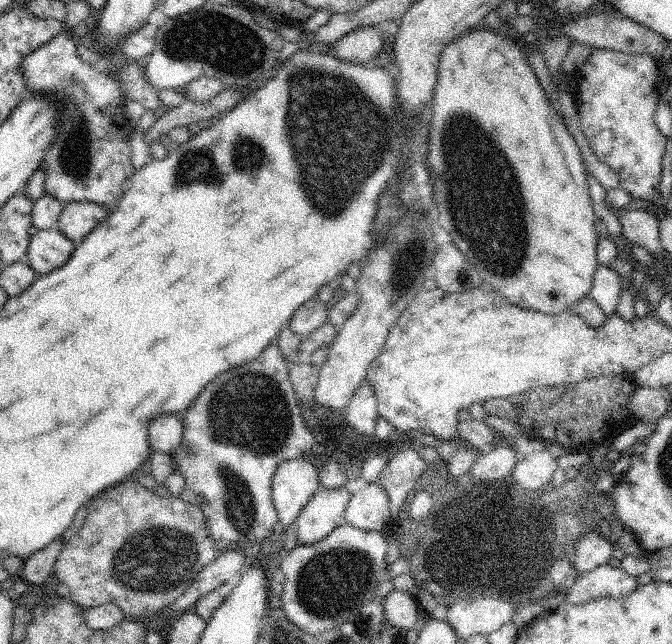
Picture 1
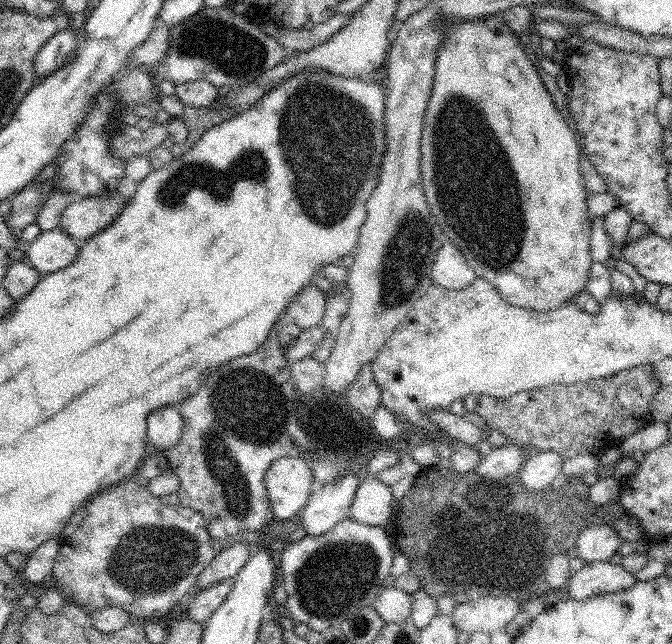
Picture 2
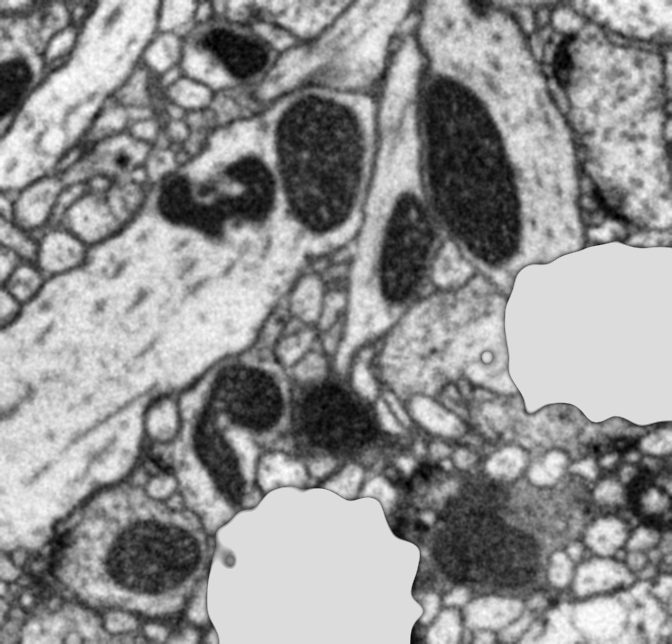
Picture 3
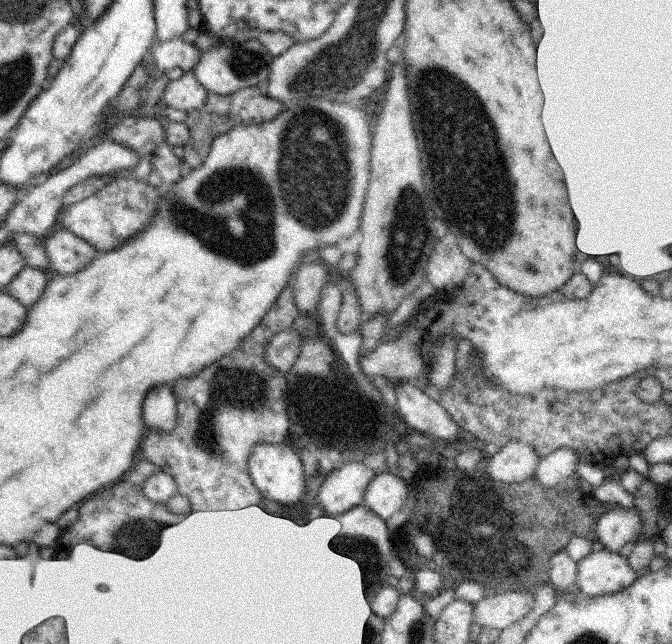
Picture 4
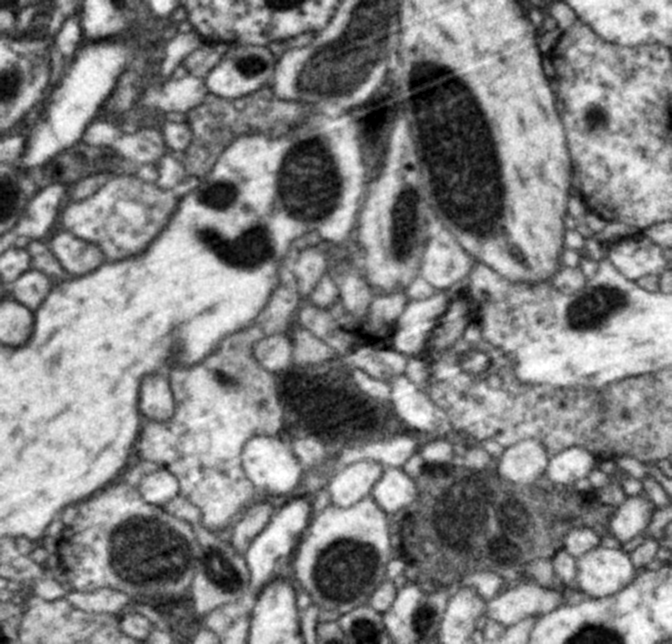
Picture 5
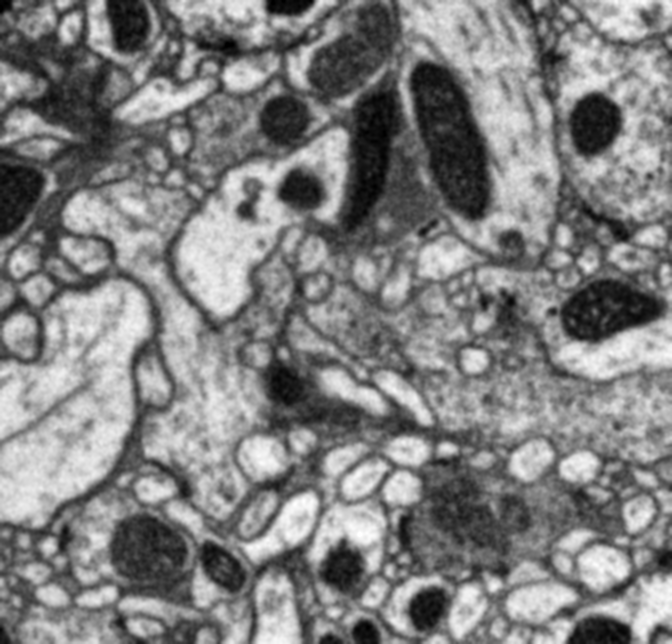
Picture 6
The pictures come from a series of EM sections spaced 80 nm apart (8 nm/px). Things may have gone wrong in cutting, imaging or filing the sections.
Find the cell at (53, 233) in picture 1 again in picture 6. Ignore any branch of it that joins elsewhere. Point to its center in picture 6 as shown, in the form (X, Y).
(92, 256)

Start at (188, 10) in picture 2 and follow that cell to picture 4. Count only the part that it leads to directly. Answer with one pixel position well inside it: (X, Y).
(170, 0)

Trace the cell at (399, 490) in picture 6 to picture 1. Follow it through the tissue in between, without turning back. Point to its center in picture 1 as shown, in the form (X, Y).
(369, 509)

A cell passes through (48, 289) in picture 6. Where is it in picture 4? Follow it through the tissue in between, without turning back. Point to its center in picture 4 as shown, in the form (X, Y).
(30, 283)

